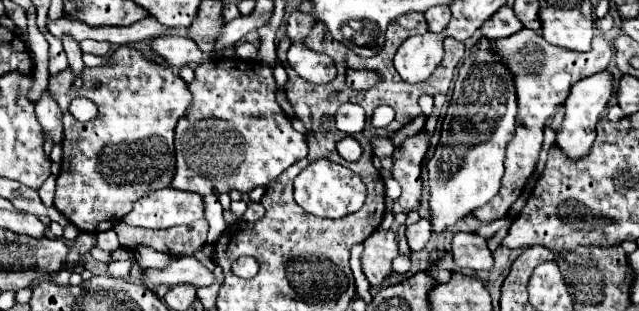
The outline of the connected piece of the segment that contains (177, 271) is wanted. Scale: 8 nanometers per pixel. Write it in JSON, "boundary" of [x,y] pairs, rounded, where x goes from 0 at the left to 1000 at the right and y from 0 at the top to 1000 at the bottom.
{"boundary":[[[271,826],[268,846],[255,865],[221,865],[224,871],[224,923],[239,936],[246,916],[261,916],[274,923],[283,910],[302,916],[302,923],[321,923],[336,904],[333,878],[318,859],[302,826]]]}

